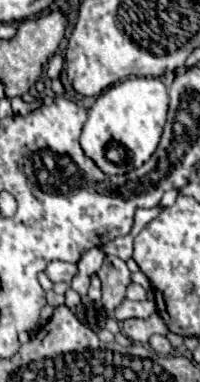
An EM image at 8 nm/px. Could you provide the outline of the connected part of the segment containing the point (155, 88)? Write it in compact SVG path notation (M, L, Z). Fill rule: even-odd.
M130 77L118 85L108 87L96 103L88 109L88 121L84 123L80 145L84 153L96 161L96 165L108 175L128 173L140 167L156 151L168 111L168 89L160 79L154 77ZM110 141L118 141L128 151L128 161L116 165L106 159L106 147Z

